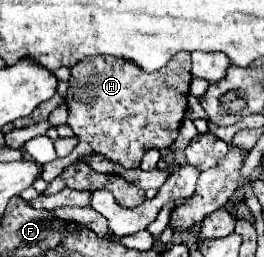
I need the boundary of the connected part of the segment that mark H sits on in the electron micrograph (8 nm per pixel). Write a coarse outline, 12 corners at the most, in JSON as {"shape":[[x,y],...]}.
{"shape":[[191,53],[155,73],[117,57],[71,69],[67,125],[125,169],[169,147]]}

